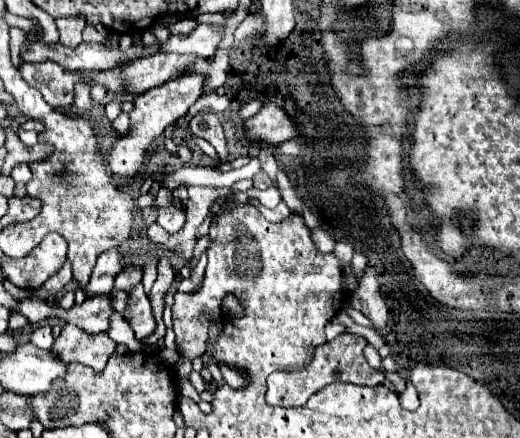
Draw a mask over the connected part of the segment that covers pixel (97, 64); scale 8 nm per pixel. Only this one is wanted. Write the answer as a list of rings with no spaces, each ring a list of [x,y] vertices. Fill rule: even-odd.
[[[38,39],[38,43],[34,43],[34,47],[30,47],[30,51],[26,51],[24,61],[50,59],[70,71],[76,71],[76,69],[106,71],[106,69],[114,69],[118,63],[122,63],[126,59],[138,59],[138,57],[146,57],[146,55],[148,53],[142,51],[142,43],[138,47],[130,47],[126,53],[120,53],[118,49],[106,49],[100,43],[80,43],[78,47],[66,47],[62,43],[44,45],[42,39]]]

